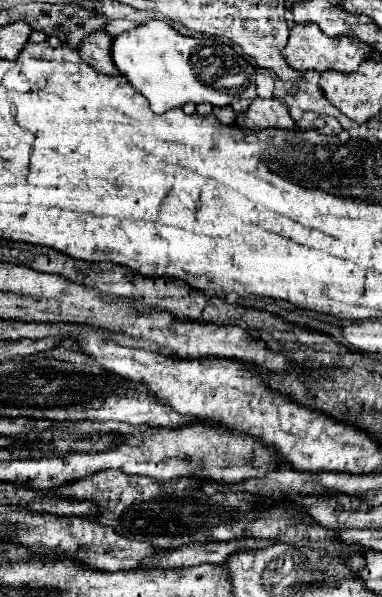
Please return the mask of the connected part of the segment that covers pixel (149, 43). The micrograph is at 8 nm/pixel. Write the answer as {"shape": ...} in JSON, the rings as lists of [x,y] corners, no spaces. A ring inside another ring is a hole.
{"shape":[[[153,18],[115,36],[111,44],[111,60],[129,84],[145,94],[155,114],[163,114],[171,108],[183,106],[185,102],[229,106],[237,98],[257,98],[255,68],[241,54],[237,54],[231,44],[211,36],[183,36],[165,20]]]}

